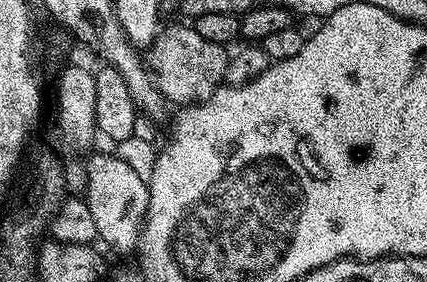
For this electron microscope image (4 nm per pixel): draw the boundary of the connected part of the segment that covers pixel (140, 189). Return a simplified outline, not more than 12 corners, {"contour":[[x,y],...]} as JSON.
{"contour":[[115,154],[88,159],[96,238],[135,252],[148,212],[145,176]]}

